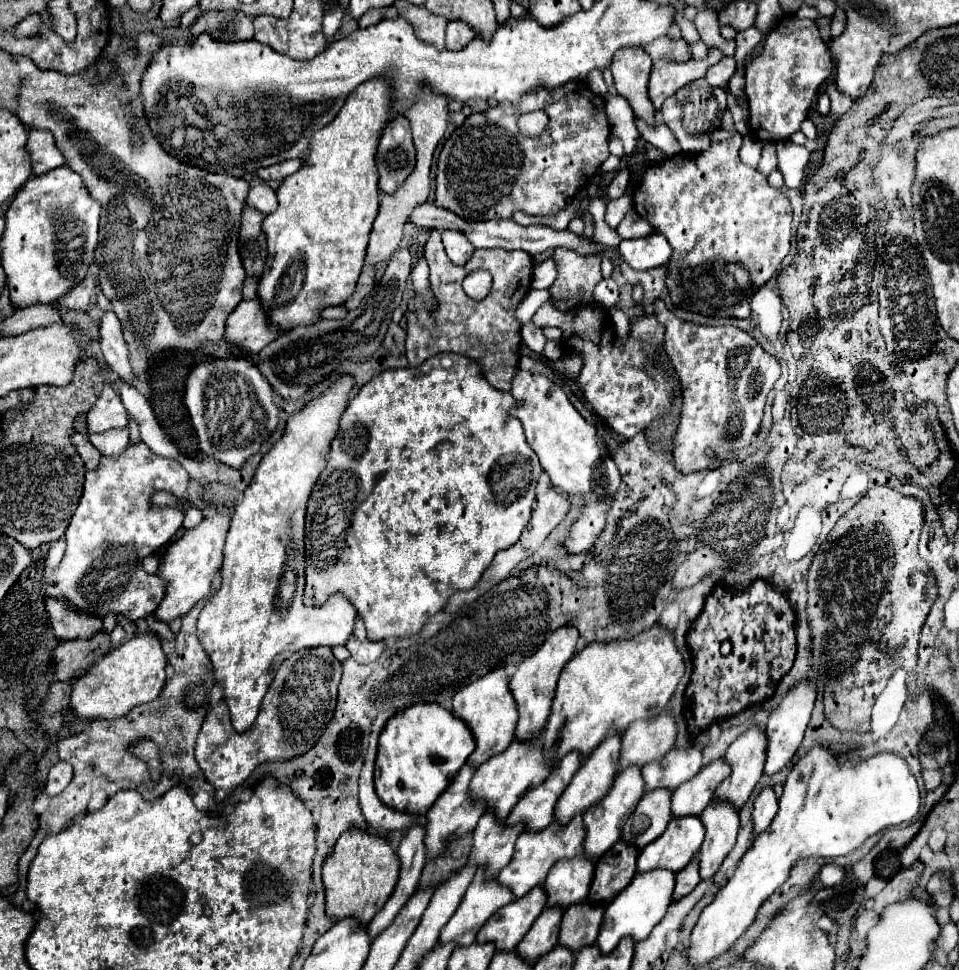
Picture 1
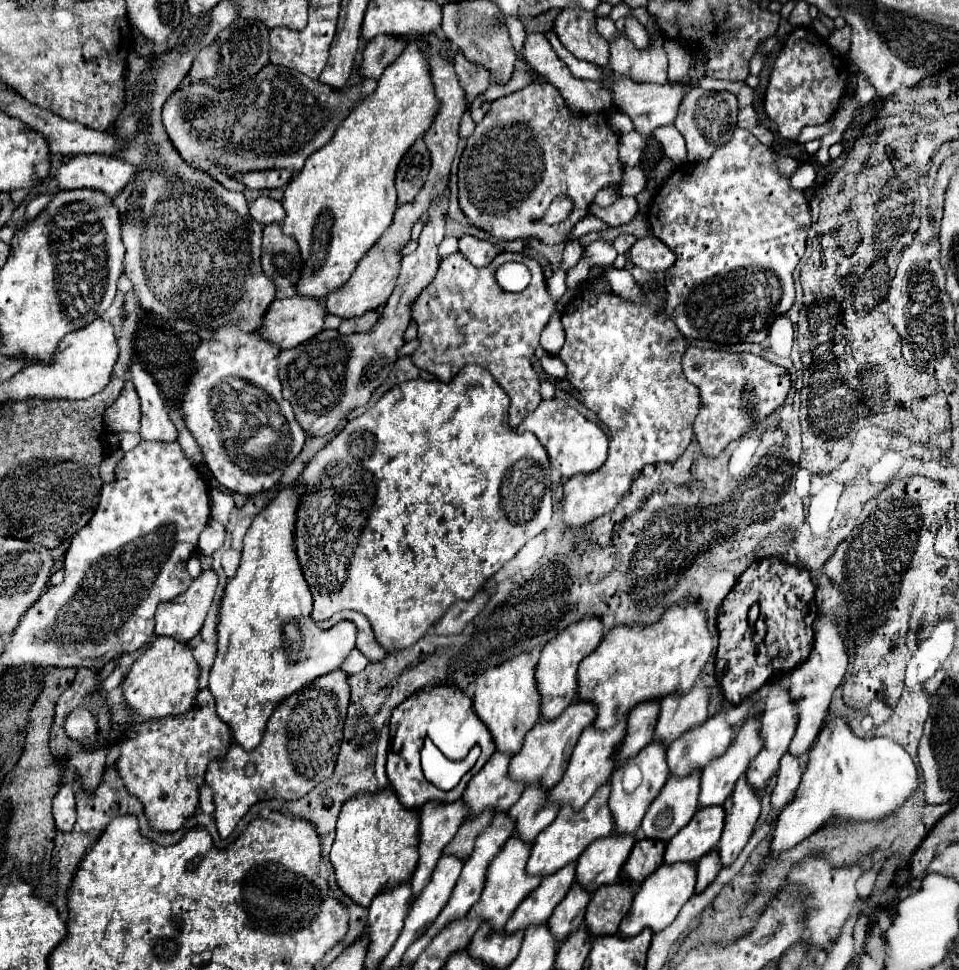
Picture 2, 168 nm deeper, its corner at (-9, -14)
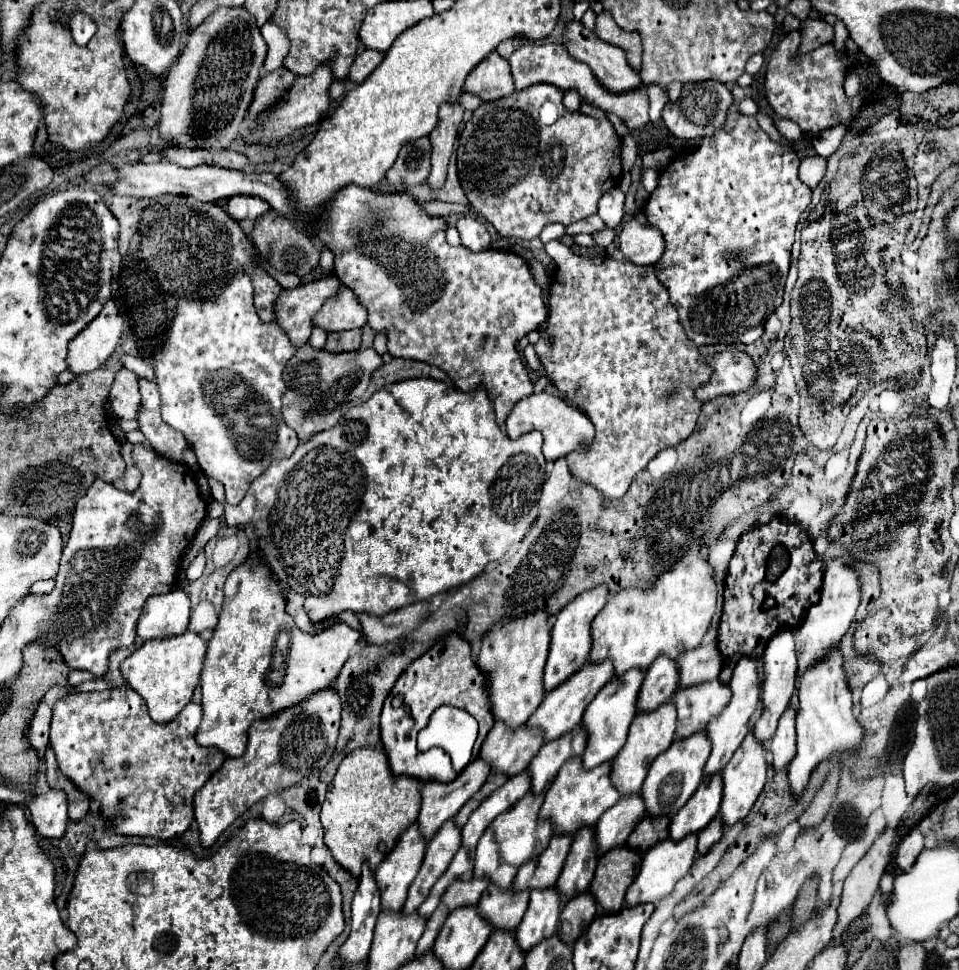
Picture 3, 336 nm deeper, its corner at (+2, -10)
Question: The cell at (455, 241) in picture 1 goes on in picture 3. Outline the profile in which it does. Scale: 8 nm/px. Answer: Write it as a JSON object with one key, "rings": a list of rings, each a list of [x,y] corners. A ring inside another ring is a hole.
{"rings":[[[462,216],[458,222],[456,222],[456,228],[460,230],[460,238],[462,238],[462,244],[472,250],[472,252],[482,252],[486,248],[492,248],[492,238],[486,230],[486,224],[476,220],[476,218],[468,218],[468,216]]]}

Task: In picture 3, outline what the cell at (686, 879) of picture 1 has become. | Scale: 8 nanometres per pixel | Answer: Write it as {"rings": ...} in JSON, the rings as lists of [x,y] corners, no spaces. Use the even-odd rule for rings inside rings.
{"rings":[[[716,816],[702,832],[698,832],[698,852],[700,852],[700,854],[706,854],[706,850],[720,840],[722,832],[724,832],[722,818]]]}

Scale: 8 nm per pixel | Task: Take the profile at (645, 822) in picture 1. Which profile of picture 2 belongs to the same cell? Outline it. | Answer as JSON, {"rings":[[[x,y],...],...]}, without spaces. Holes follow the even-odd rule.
{"rings":[[[693,774],[693,778],[667,780],[641,822],[643,838],[669,842],[689,824],[697,812],[697,778],[699,774]]]}

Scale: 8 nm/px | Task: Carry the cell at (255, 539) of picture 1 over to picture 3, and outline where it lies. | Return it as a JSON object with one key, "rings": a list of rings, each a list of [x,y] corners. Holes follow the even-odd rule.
{"rings":[[[258,556],[248,558],[244,566],[238,566],[226,582],[226,598],[222,606],[222,616],[214,630],[212,640],[208,642],[208,656],[204,662],[200,688],[202,688],[202,722],[196,730],[196,742],[200,746],[214,746],[230,758],[238,758],[246,748],[246,730],[254,720],[276,716],[278,712],[296,706],[302,700],[308,700],[320,690],[326,690],[338,678],[344,662],[348,660],[352,648],[360,640],[360,632],[350,628],[348,624],[332,624],[318,636],[310,636],[302,632],[292,616],[286,614],[284,592],[270,574],[266,574],[266,566],[258,562]]]}

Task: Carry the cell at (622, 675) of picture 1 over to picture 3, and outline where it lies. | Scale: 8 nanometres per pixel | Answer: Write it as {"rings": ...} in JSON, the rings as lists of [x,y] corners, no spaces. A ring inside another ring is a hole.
{"rings":[[[696,538],[688,552],[676,560],[652,586],[648,588],[626,588],[618,594],[614,594],[606,606],[602,608],[602,612],[598,612],[598,616],[592,622],[592,652],[590,652],[590,662],[602,662],[606,658],[610,658],[614,662],[614,676],[622,676],[626,670],[630,668],[650,668],[650,664],[654,662],[654,658],[658,658],[660,654],[668,654],[670,658],[676,658],[678,654],[682,654],[682,650],[700,646],[710,620],[714,616],[716,610],[716,596],[718,596],[718,588],[716,588],[716,576],[714,570],[710,568],[708,560],[702,556],[702,538]]]}

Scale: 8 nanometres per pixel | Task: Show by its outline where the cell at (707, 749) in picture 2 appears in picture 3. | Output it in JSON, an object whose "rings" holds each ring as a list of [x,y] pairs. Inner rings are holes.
{"rings":[[[712,680],[702,686],[680,688],[674,694],[674,702],[678,708],[676,738],[686,738],[696,730],[706,728],[710,718],[726,708],[730,702],[730,688],[720,680]]]}

